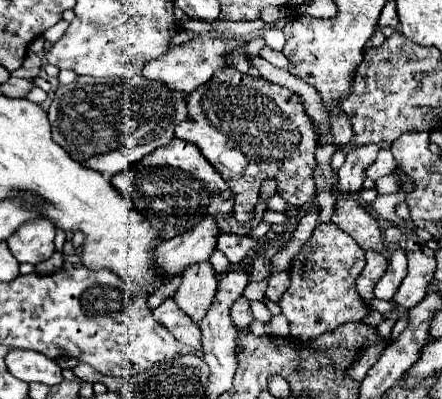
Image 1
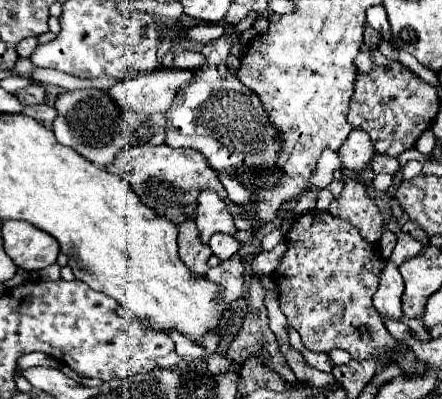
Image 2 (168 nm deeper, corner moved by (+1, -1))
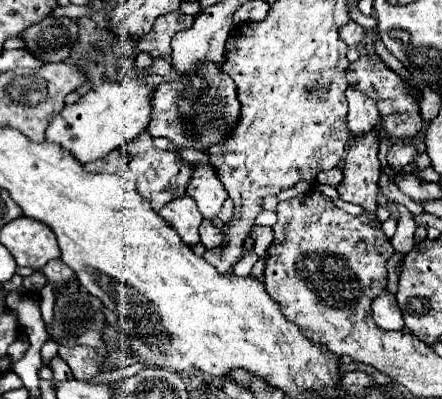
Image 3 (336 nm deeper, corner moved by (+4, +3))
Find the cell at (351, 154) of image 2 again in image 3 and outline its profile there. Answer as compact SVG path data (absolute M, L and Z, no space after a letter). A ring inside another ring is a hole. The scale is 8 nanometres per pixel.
M349 86L347 102L349 102L347 124L349 124L349 130L353 136L359 136L361 132L369 132L377 126L377 122L379 122L377 104L373 104L373 100L369 100L369 96L365 96L363 92L357 92Z

